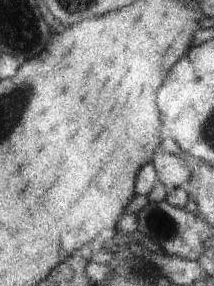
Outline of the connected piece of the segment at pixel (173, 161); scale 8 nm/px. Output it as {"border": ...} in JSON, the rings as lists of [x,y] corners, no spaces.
{"border":[[[157,148],[153,153],[153,165],[156,180],[159,180],[167,190],[172,190],[179,185],[185,186],[190,172],[184,166],[184,157],[165,153]]]}

